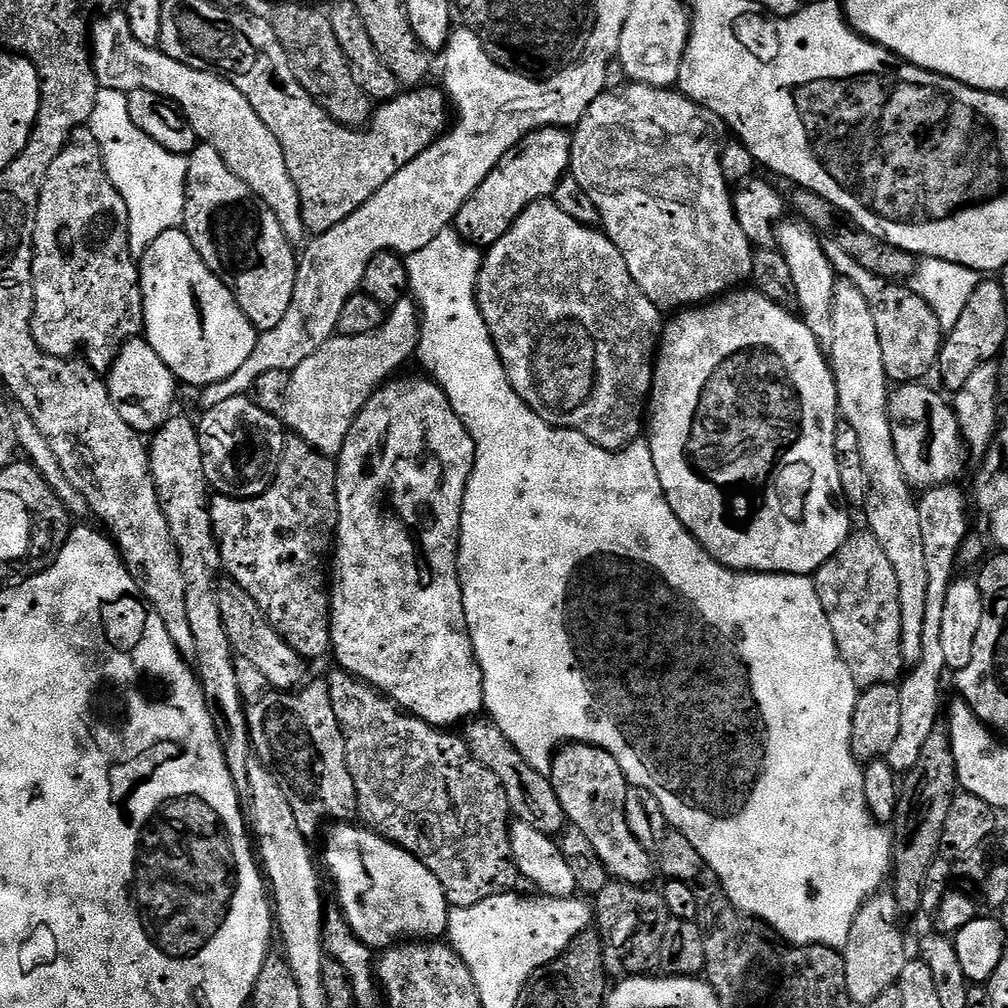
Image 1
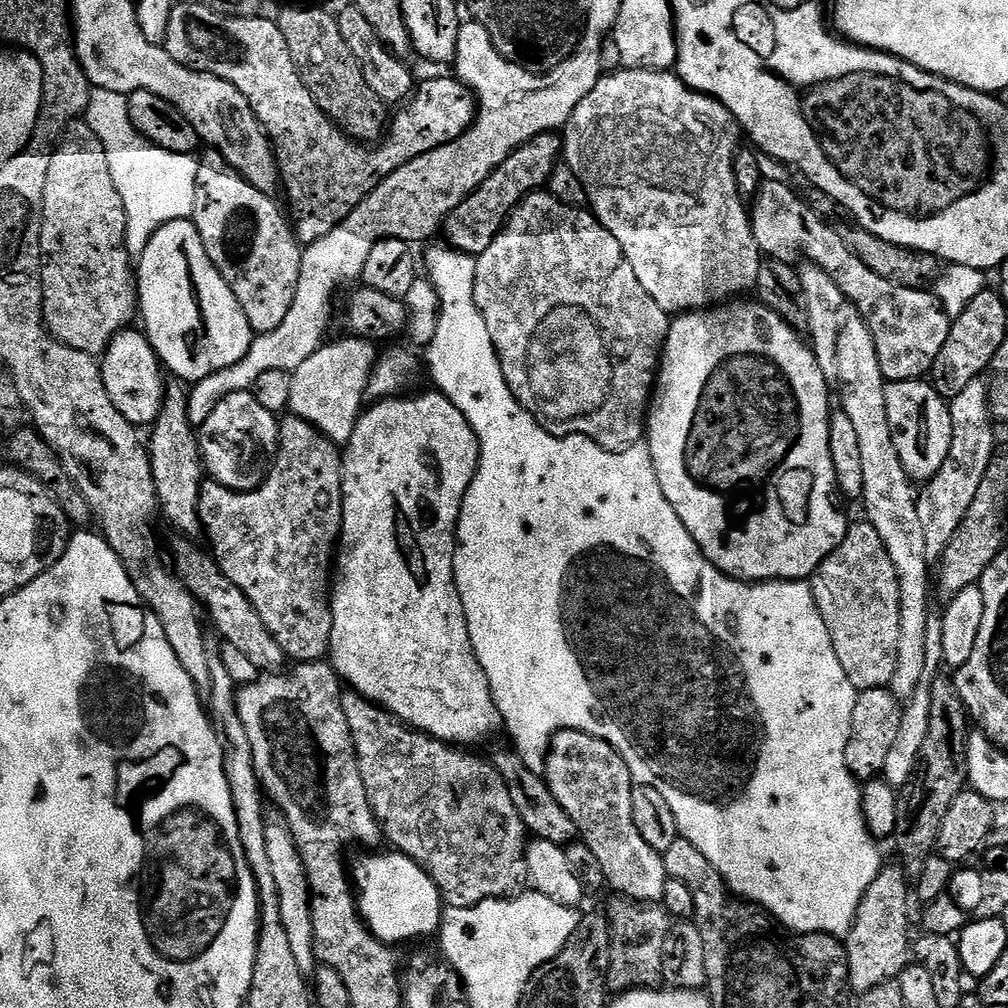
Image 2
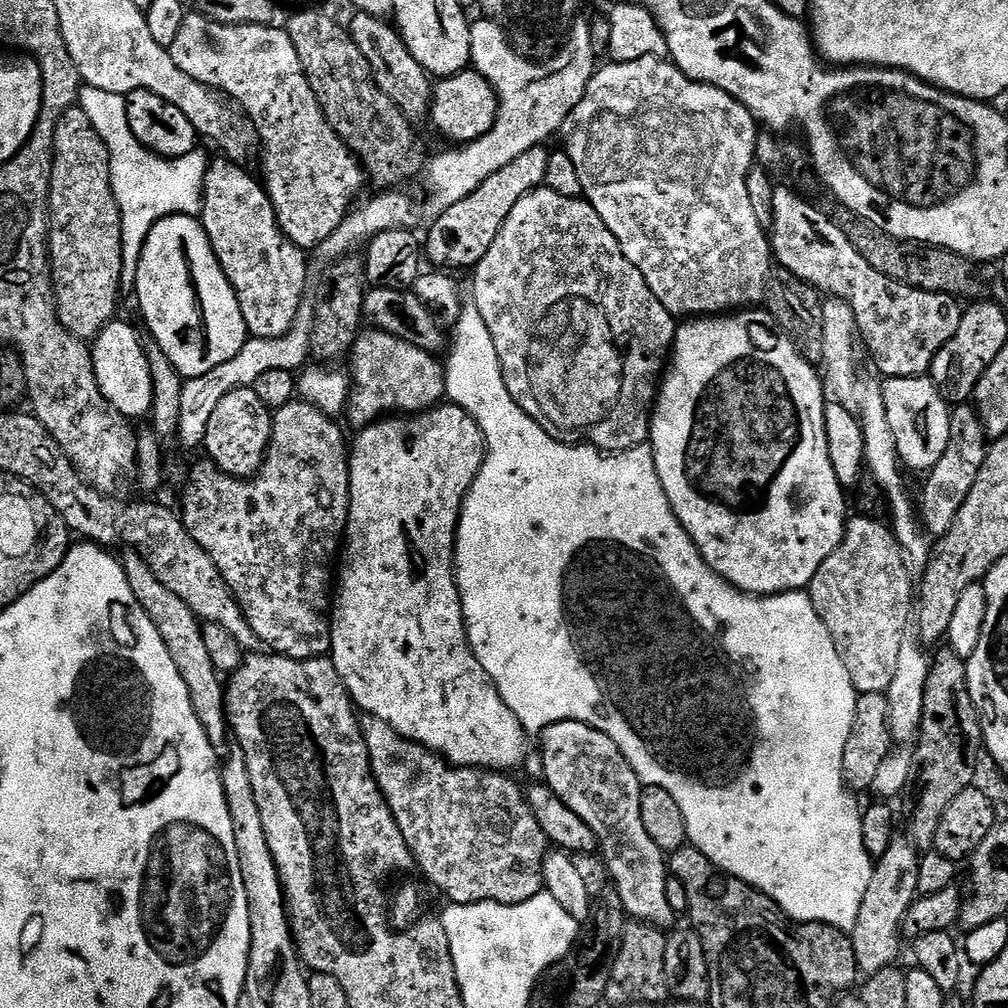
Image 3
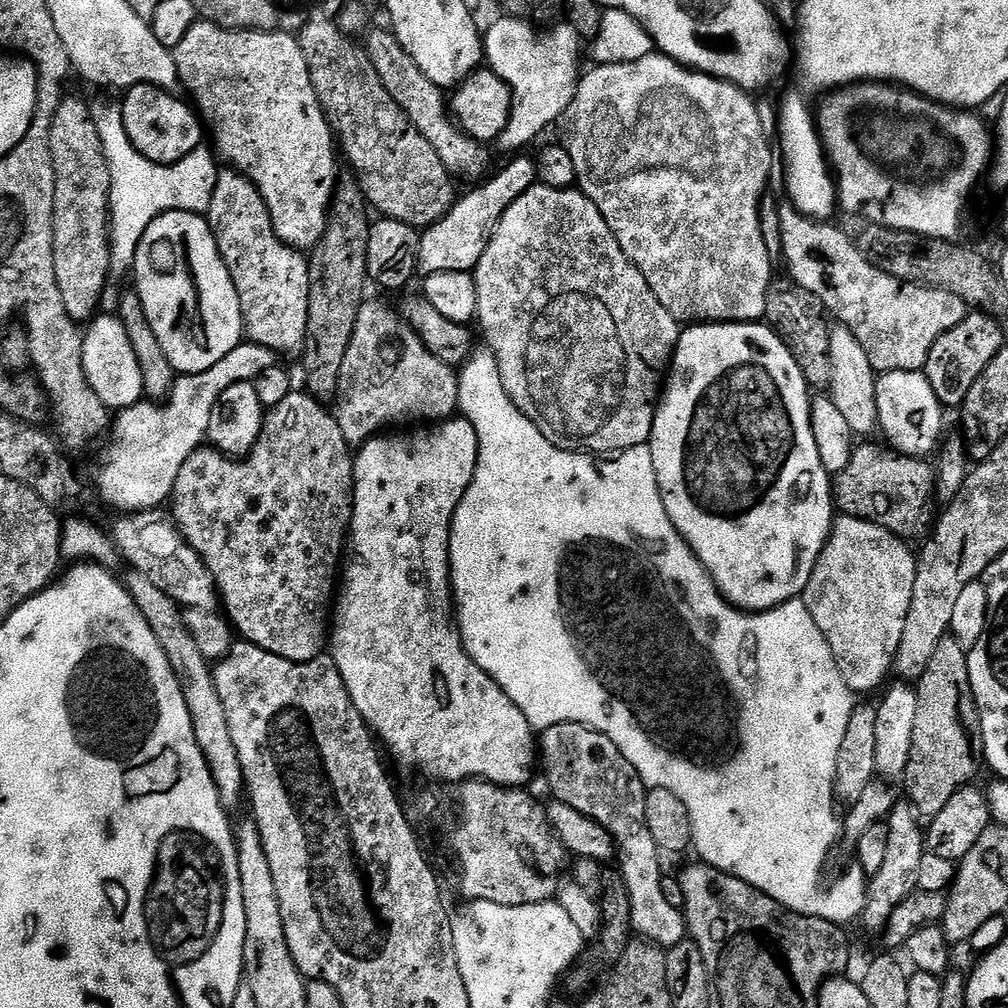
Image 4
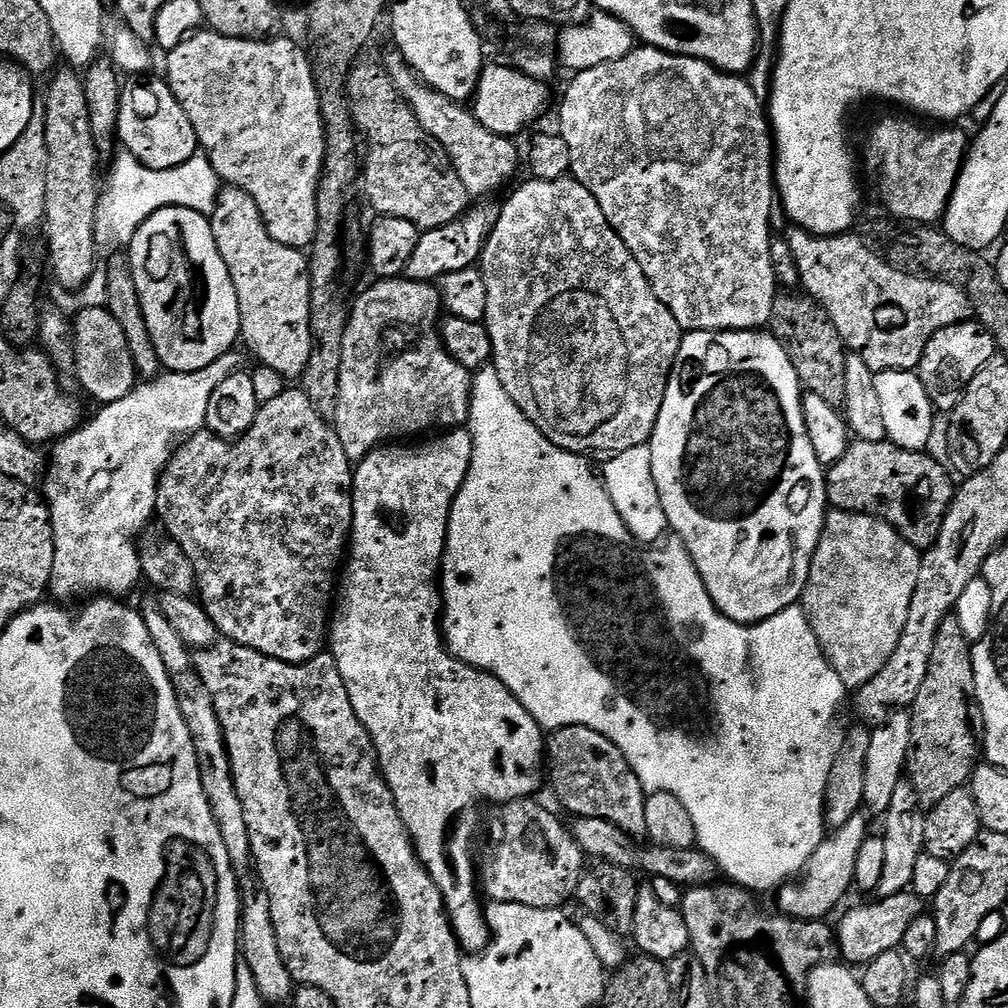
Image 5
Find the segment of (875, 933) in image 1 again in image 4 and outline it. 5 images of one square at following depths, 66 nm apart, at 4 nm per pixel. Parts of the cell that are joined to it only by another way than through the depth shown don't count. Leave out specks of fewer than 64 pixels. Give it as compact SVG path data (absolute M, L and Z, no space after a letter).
M897 802L892 808L892 813L886 821L889 828L889 842L887 843L886 858L883 865L879 867L878 873L874 874L866 884L866 899L864 902L864 915L862 925L868 932L883 933L884 927L890 922L894 910L910 894L918 889L918 873L920 873L922 858L926 851L926 832L922 827L922 821L916 814L916 809L908 802Z

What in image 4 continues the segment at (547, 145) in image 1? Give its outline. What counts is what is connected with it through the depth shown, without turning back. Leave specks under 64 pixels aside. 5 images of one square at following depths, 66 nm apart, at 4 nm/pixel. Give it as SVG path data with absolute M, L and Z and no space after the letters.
M528 154L509 159L512 161L497 176L489 175L481 188L476 188L465 196L463 193L453 204L451 212L420 232L416 266L421 277L475 270L482 254L486 254L486 246L498 222L502 222L502 214L506 214L506 210L510 210L510 206L514 206L514 202L518 202L518 198L537 183L536 161L531 155L524 155Z

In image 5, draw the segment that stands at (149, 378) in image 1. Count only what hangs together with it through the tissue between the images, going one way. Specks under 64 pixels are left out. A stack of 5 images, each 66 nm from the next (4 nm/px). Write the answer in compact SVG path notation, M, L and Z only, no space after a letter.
M107 307L83 309L75 315L74 347L74 376L80 379L81 386L97 400L97 405L118 402L118 398L126 398L126 394L130 394L136 387L138 377L130 358L130 346L126 346L126 334L122 334L122 326L114 322Z

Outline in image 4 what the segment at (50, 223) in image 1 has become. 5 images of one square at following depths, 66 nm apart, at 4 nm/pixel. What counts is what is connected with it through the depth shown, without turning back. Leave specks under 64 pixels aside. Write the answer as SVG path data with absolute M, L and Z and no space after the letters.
M65 98L54 114L54 122L50 126L50 150L52 151L52 165L54 166L54 274L58 282L58 290L62 290L62 302L66 306L66 314L77 322L88 322L97 315L100 306L100 296L110 272L110 242L108 230L110 227L110 213L108 211L108 195L110 194L110 170L106 162L106 154L102 150L102 138L98 134L98 126L94 126L92 109L89 101L71 100Z

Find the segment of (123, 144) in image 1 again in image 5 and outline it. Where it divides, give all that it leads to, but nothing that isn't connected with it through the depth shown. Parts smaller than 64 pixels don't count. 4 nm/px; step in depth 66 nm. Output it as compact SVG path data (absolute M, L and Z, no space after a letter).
M120 150L115 153L112 173L107 173L106 189L96 211L96 235L101 241L131 245L134 234L155 212L163 208L189 208L211 217L220 196L222 181L203 154L191 156L185 164L170 170L150 170L134 158L134 154Z

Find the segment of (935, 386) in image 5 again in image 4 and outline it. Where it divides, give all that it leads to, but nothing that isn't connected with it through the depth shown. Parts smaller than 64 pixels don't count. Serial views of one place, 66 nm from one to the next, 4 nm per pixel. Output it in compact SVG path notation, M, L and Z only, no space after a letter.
M969 311L967 318L954 330L946 330L938 342L934 342L934 350L930 350L930 358L922 369L930 382L934 394L945 409L959 409L964 403L966 394L970 394L970 386L978 382L982 370L990 366L990 358L998 354L1006 346L1006 337L998 326L998 322L985 312Z

